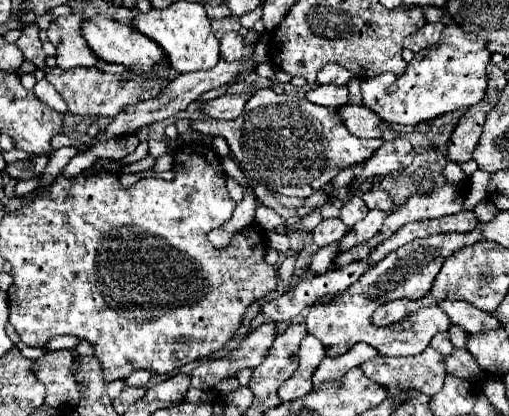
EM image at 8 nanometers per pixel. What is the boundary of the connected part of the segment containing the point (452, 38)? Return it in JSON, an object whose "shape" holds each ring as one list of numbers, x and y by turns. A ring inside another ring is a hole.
{"shape":[[449,20,439,43,434,48,416,52,402,76,380,74,374,78,364,78,364,104,390,124,412,126,454,112,458,108,470,108,478,104,486,94,486,68,490,64,490,56,492,52,488,50,486,38,464,34,459,25]]}

